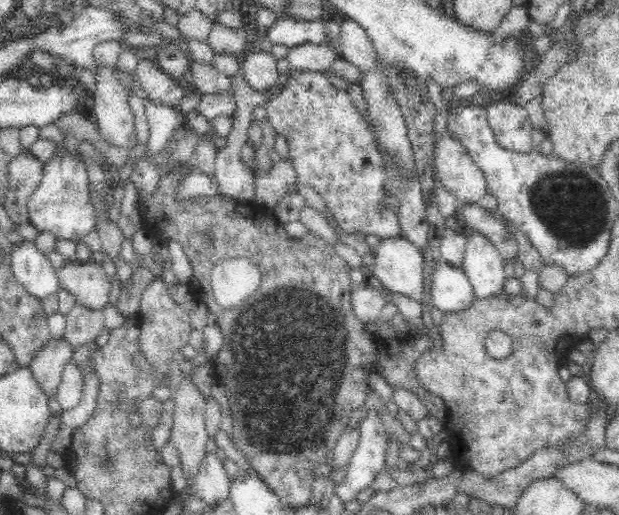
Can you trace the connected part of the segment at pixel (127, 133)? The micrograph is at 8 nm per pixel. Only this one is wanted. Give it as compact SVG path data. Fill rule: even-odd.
M97 65L96 89L92 98L90 117L98 126L100 135L106 145L132 149L137 143L136 132L134 131L134 115L130 109L129 94L124 86L116 78L117 68L108 68Z

